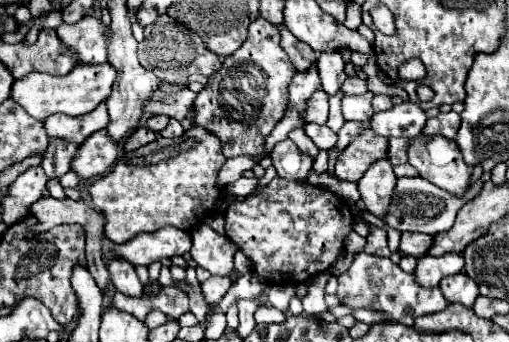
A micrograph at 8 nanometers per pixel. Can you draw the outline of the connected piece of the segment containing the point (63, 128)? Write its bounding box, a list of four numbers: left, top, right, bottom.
[44,104,110,146]

